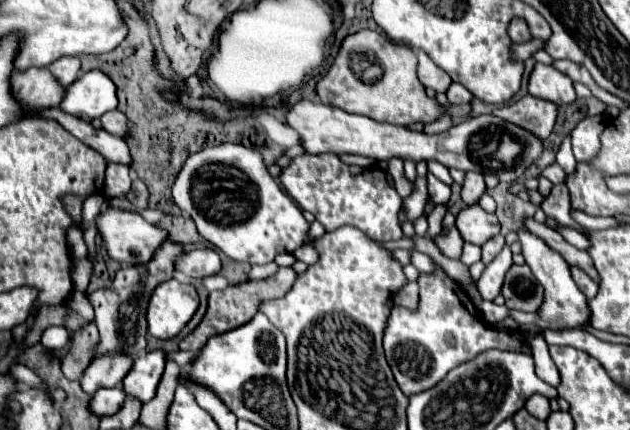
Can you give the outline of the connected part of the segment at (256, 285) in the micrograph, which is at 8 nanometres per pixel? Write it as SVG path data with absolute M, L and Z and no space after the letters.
M279 268L277 274L271 276L269 280L241 282L241 284L237 284L237 286L227 286L225 290L211 292L211 294L209 294L209 308L207 308L207 314L205 314L203 322L201 322L187 338L183 338L183 340L179 342L179 348L181 348L181 350L193 350L193 352L199 352L211 336L229 332L229 330L233 330L233 328L243 326L245 322L249 322L249 320L259 312L257 306L261 306L261 302L281 298L281 296L293 286L295 280L297 280L297 274L295 274L291 268Z

